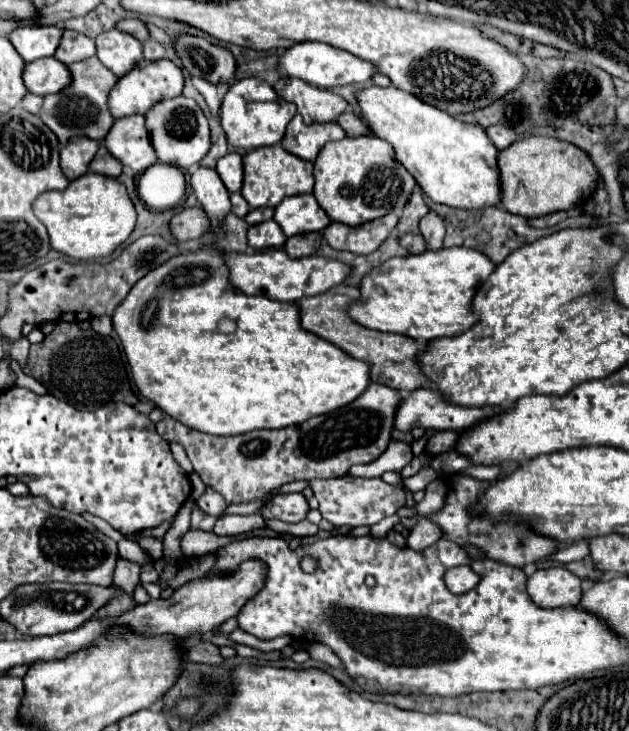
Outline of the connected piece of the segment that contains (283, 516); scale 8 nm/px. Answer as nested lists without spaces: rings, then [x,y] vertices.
[[[284,494],[272,498],[270,504],[262,508],[262,516],[272,520],[282,520],[282,522],[300,522],[308,516],[308,500],[304,494]]]

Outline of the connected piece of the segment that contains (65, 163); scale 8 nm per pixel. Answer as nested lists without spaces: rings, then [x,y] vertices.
[[[76,136],[70,140],[62,150],[60,150],[60,168],[68,180],[80,178],[82,174],[88,172],[88,164],[94,158],[98,150],[98,142],[86,138],[86,136]]]

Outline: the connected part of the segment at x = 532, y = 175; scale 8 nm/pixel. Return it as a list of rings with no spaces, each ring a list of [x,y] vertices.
[[[524,138],[498,154],[498,168],[502,178],[502,206],[524,218],[546,216],[570,210],[582,202],[584,196],[594,196],[600,174],[586,152],[574,144],[556,138]]]

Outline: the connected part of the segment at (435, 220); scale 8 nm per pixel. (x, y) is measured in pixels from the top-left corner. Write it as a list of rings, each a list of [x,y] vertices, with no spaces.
[[[428,212],[422,220],[420,220],[420,234],[426,240],[426,248],[428,250],[442,250],[442,240],[444,240],[444,222],[440,216],[436,216],[434,212]]]

